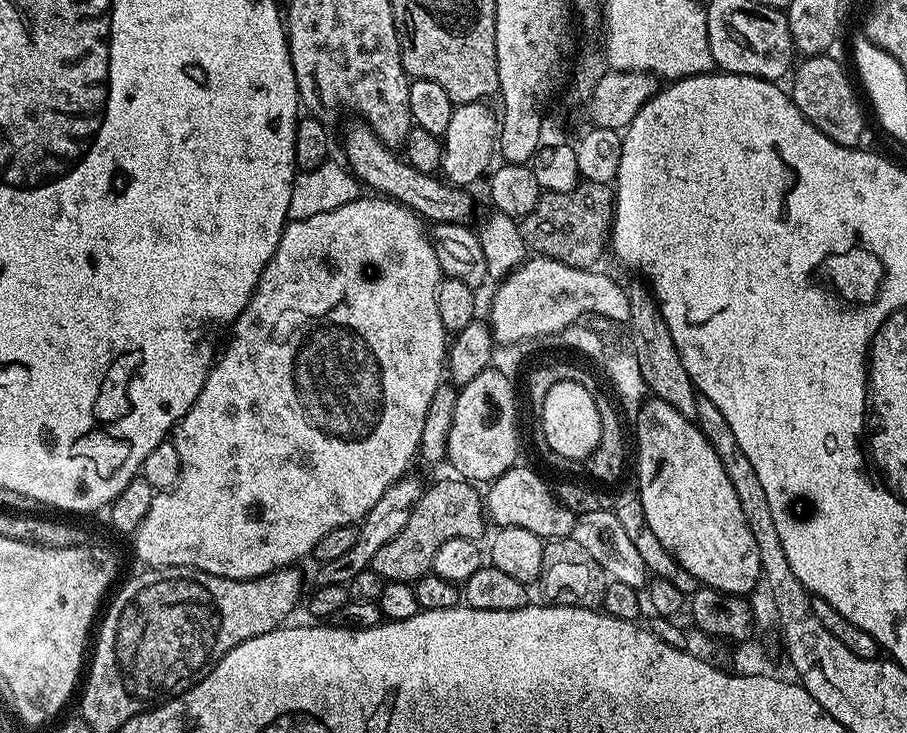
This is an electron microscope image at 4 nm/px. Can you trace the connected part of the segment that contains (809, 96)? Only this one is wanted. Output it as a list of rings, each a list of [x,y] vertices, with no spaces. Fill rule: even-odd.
[[[831,55],[810,56],[801,59],[800,68],[795,69],[794,90],[791,94],[793,102],[798,106],[800,113],[810,121],[814,127],[826,138],[830,138],[835,144],[840,144],[844,148],[855,148],[861,143],[864,136],[864,112],[860,109],[860,100],[856,97],[856,92],[852,89],[852,84],[848,81],[848,76],[844,73],[844,68],[836,60],[831,60]]]

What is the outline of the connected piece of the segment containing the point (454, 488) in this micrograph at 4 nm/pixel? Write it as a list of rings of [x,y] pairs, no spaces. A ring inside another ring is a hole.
[[[463,478],[456,480],[440,480],[436,485],[425,487],[420,500],[412,507],[410,522],[402,526],[402,534],[390,538],[378,554],[374,554],[371,569],[379,574],[385,582],[390,580],[415,581],[425,575],[425,562],[431,561],[432,555],[439,550],[441,544],[454,538],[462,538],[473,542],[479,541],[484,532],[484,518],[486,520],[486,500],[475,483]],[[400,556],[408,561],[400,564]]]

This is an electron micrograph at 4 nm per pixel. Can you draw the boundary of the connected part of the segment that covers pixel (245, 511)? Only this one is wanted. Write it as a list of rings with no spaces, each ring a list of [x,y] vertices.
[[[367,198],[351,200],[346,206],[338,206],[338,210],[330,210],[326,214],[314,214],[314,218],[309,220],[297,220],[285,224],[282,238],[278,242],[266,270],[256,283],[255,292],[248,299],[248,305],[244,307],[242,314],[232,323],[230,329],[232,337],[229,338],[228,345],[225,348],[223,345],[218,359],[208,372],[206,382],[202,386],[194,406],[190,406],[190,410],[177,422],[176,427],[170,433],[170,443],[178,454],[180,473],[174,487],[157,491],[156,497],[150,502],[150,510],[147,512],[142,526],[134,534],[136,556],[144,563],[144,566],[152,570],[157,568],[196,568],[200,572],[225,576],[231,580],[249,580],[255,576],[265,576],[279,568],[295,565],[300,562],[296,560],[302,559],[307,552],[308,555],[315,553],[318,542],[322,542],[322,538],[326,538],[326,534],[330,534],[330,530],[338,530],[338,526],[355,525],[357,522],[363,521],[365,514],[378,502],[378,498],[382,498],[382,494],[386,494],[390,485],[395,484],[401,476],[409,471],[408,463],[414,458],[417,459],[420,451],[420,439],[422,438],[422,426],[426,426],[426,410],[430,410],[430,398],[434,398],[434,390],[438,390],[438,386],[446,376],[446,333],[439,318],[438,298],[436,297],[436,287],[441,282],[442,271],[433,245],[429,241],[427,244],[420,234],[417,217],[391,198],[376,199],[380,200],[367,200]]]

